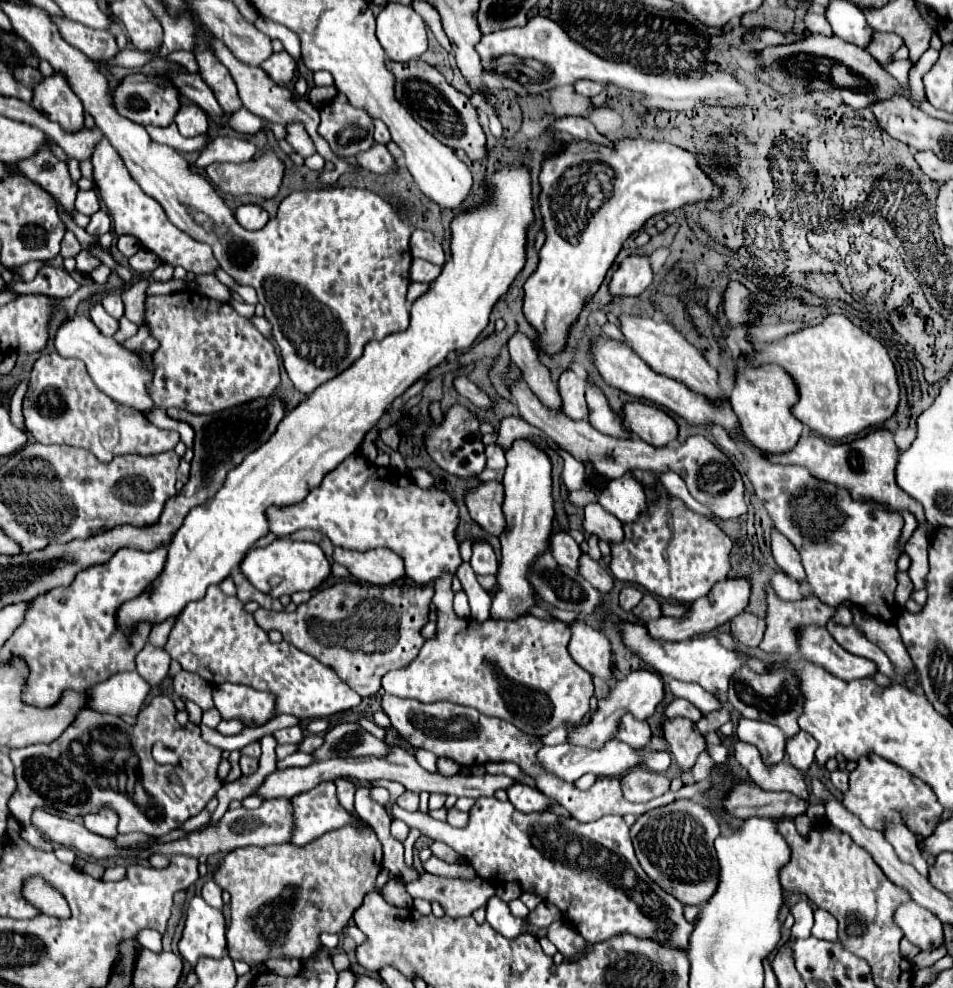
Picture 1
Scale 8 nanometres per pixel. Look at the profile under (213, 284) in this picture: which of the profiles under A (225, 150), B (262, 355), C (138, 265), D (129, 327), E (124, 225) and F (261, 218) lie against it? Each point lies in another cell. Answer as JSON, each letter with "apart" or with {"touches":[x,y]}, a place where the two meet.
{"A":"apart","B":{"touches":[212,297]},"C":"apart","D":"apart","E":{"touches":[204,273]},"F":"apart"}

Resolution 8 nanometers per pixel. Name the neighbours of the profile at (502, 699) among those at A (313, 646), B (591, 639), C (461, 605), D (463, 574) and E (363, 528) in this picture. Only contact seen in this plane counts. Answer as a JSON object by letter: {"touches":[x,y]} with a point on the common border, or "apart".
{"A":{"touches":[402,667]},"B":{"touches":[572,657]},"C":{"touches":[455,612]},"D":{"touches":[479,621]},"E":{"touches":[440,573]}}

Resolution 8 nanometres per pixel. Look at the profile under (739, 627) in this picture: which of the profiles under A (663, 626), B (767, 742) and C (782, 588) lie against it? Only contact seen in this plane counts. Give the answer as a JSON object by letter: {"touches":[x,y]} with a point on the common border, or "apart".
{"A":{"touches":[737,615]},"B":"apart","C":"apart"}

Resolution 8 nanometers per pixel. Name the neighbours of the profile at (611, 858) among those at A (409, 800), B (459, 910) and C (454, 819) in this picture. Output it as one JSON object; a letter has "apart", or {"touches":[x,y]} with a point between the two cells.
{"A":{"touches":[406,809]},"B":{"touches":[486,880]},"C":{"touches":[459,827]}}

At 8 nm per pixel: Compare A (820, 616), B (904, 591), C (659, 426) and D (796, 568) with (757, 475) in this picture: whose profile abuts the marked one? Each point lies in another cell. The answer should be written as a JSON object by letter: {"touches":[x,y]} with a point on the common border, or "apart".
{"A":{"touches":[821,600]},"B":{"touches":[894,592]},"C":"apart","D":{"touches":[795,549]}}

